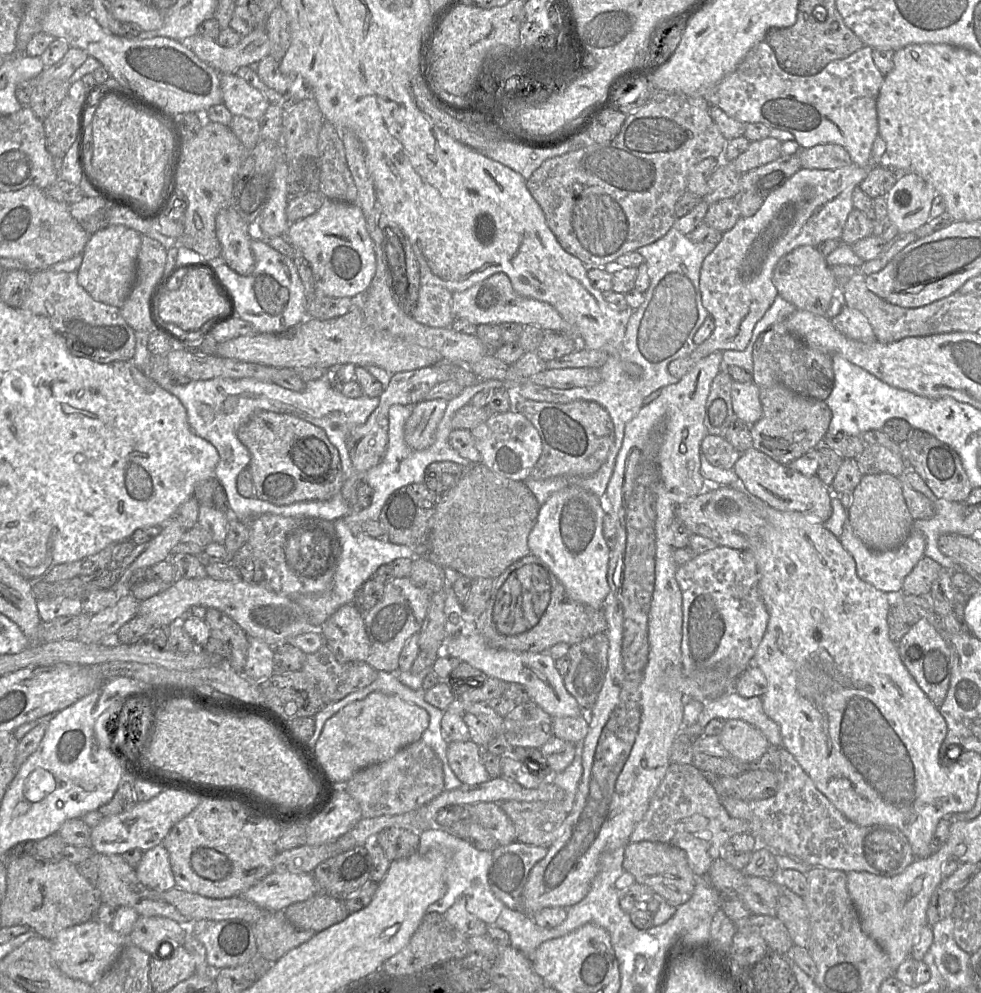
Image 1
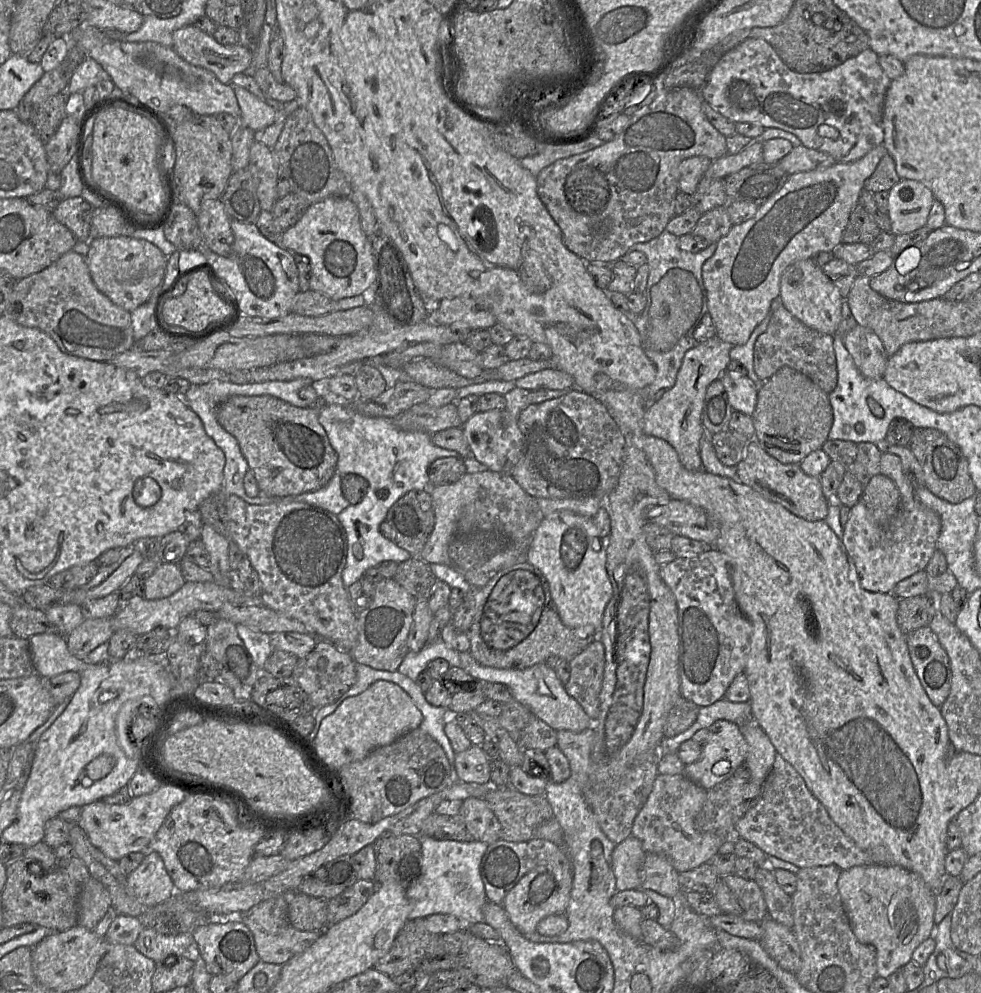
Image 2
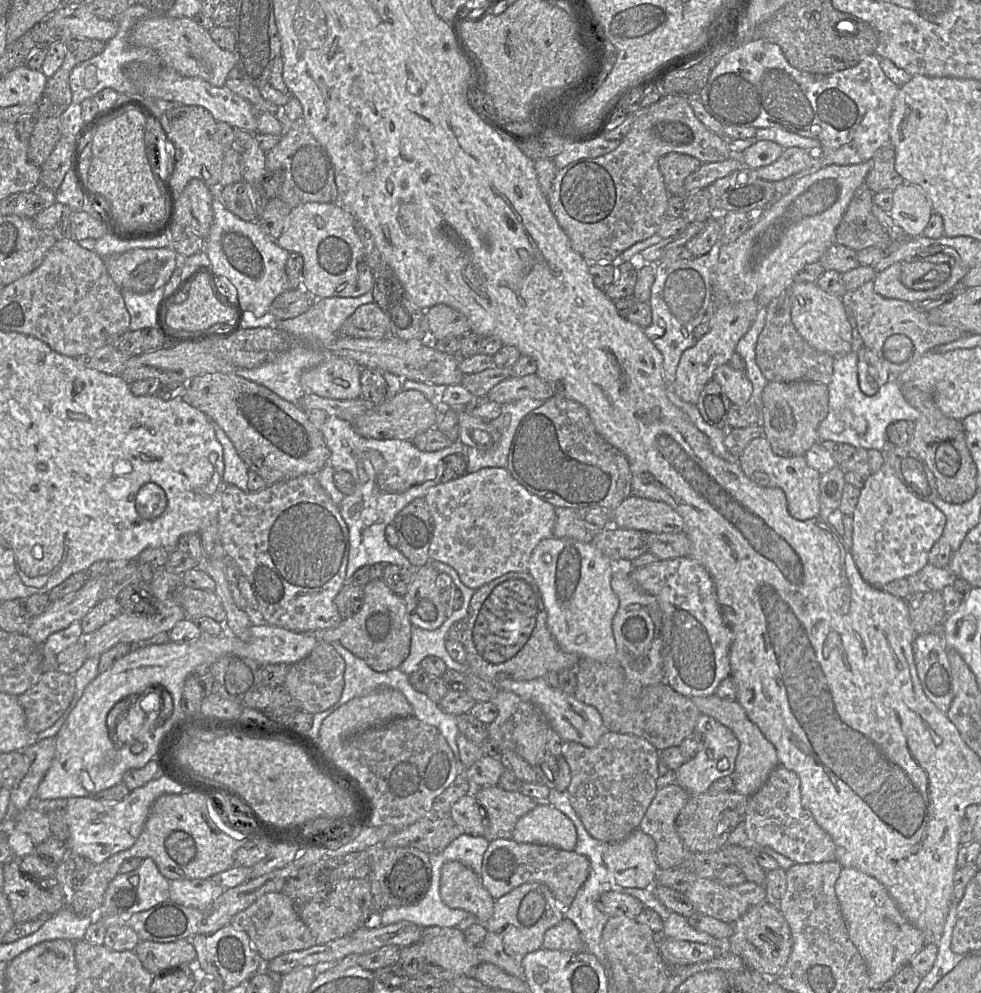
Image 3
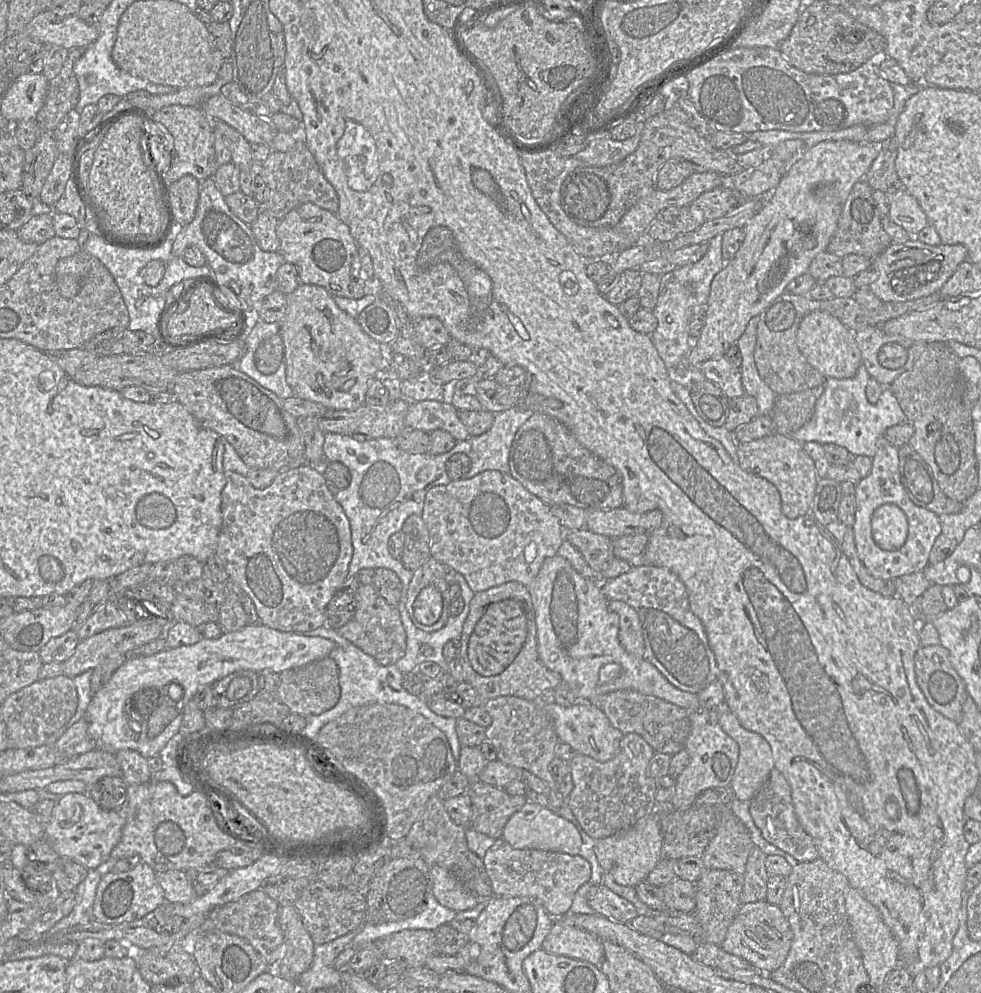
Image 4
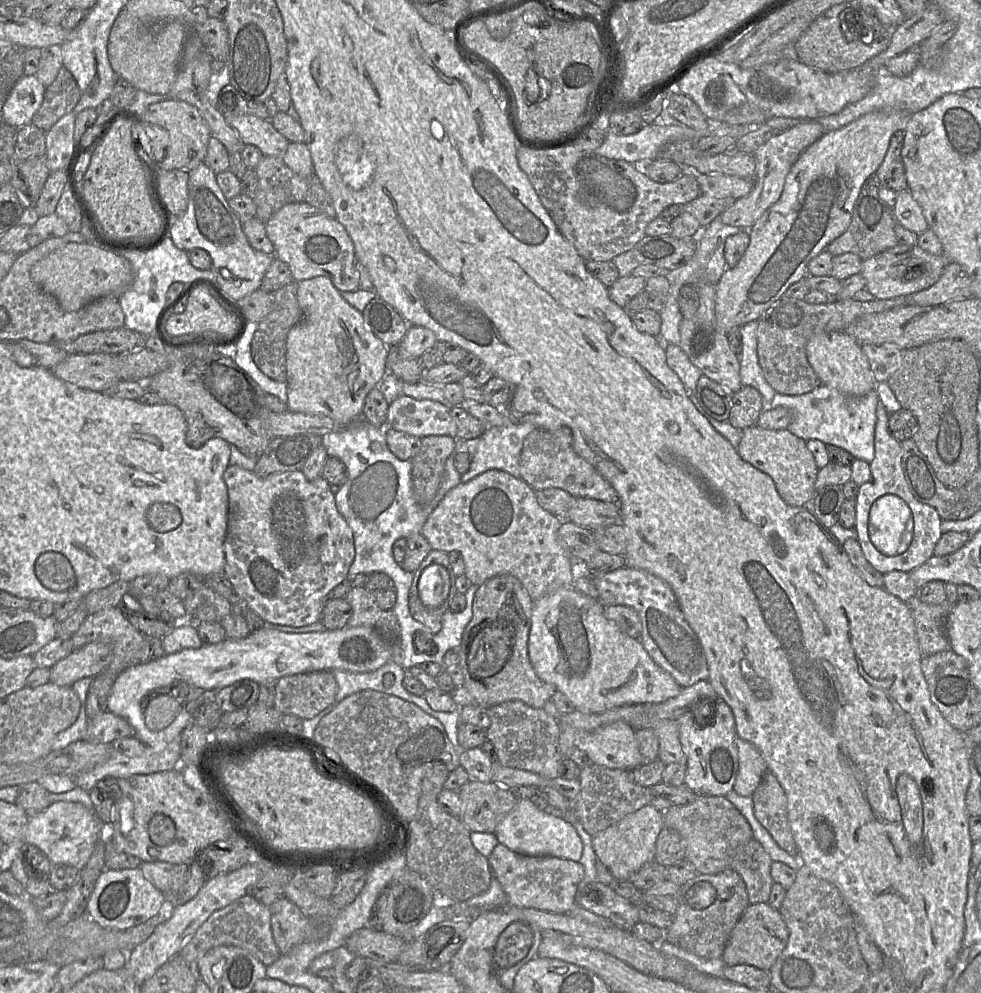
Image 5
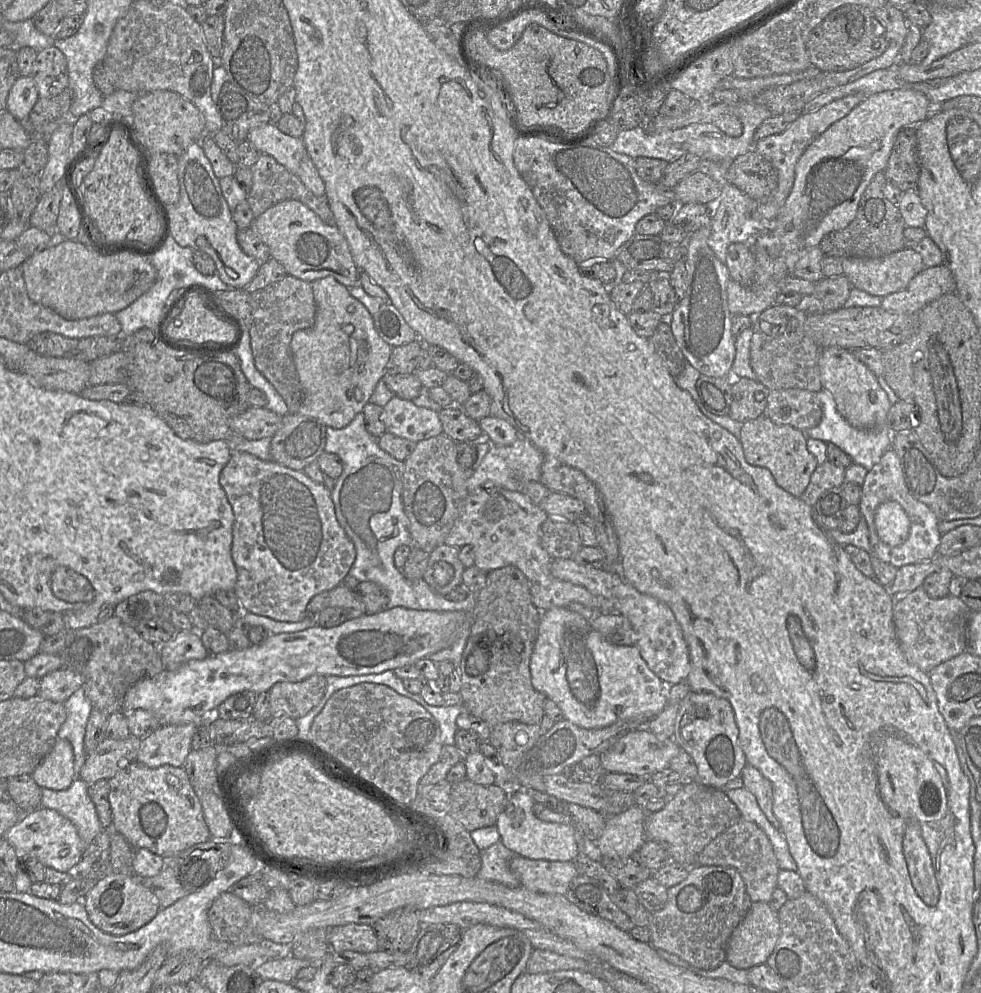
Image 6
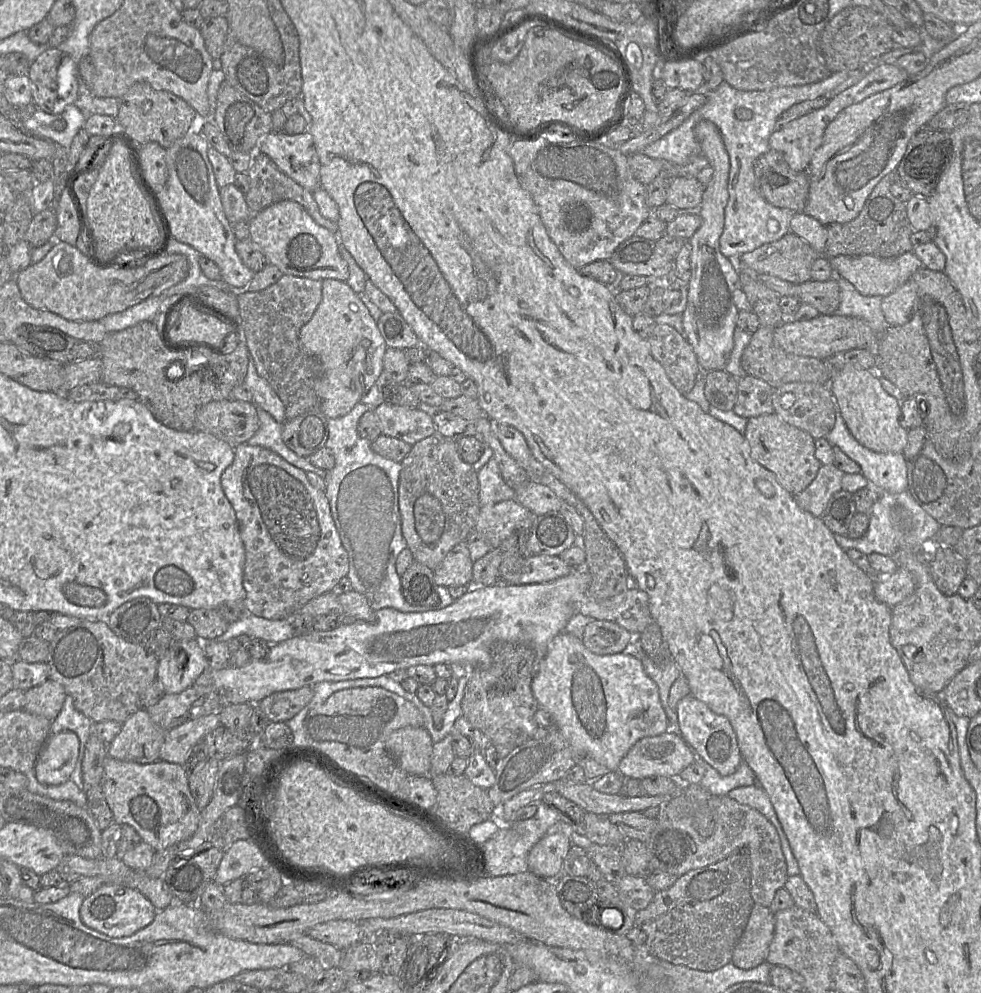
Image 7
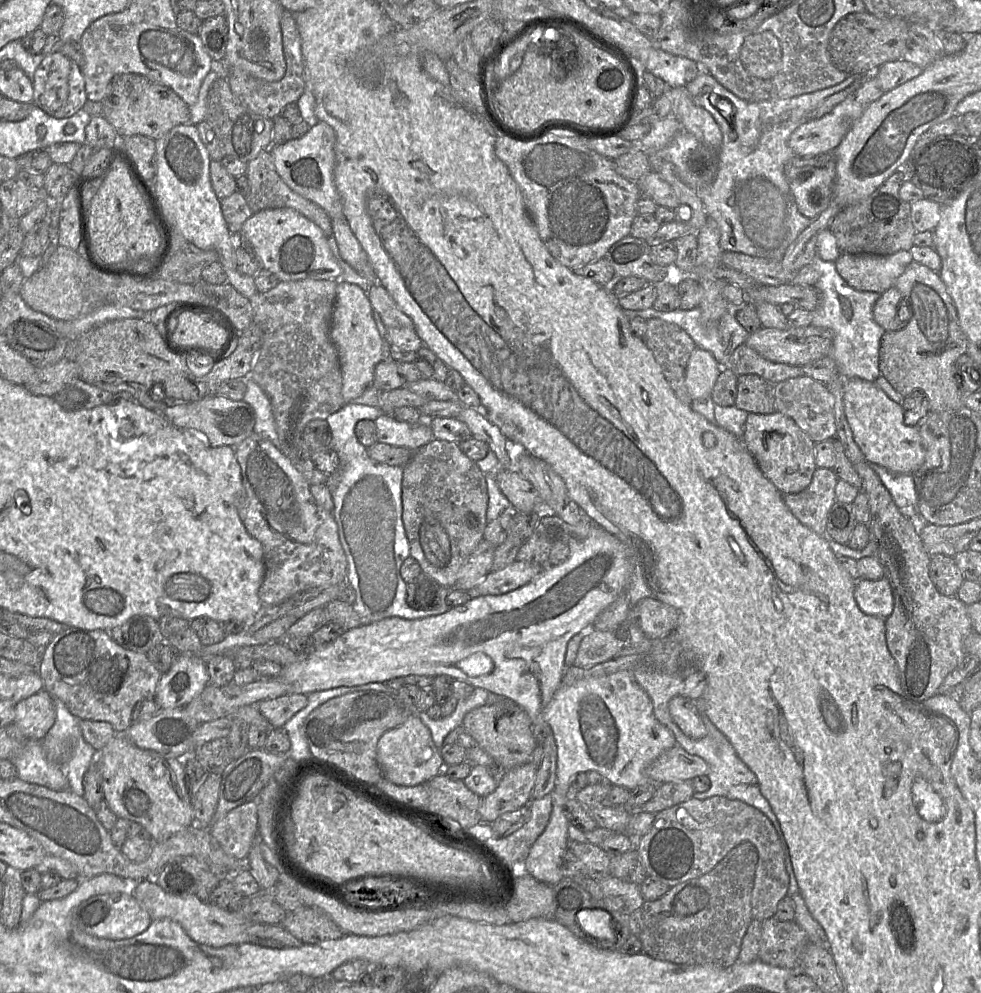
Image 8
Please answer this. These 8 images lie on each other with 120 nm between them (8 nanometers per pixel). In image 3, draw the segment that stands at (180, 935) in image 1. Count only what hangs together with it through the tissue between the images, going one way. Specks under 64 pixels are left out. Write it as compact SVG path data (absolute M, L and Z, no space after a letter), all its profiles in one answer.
M190 939L168 943L139 941L134 951L143 967L152 975L170 975L168 973L171 971L177 972L177 966L197 971L194 965L197 953Z

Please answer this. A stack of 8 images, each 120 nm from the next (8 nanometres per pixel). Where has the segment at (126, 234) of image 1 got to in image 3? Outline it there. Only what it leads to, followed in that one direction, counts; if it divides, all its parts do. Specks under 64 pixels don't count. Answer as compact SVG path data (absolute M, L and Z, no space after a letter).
M173 247L136 248L103 259L120 289L139 294L164 287L178 266L178 253Z

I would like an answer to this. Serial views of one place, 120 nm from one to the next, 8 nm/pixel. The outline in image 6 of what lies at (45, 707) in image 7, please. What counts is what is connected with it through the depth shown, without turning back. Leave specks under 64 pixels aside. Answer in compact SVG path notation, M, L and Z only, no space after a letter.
M60 668L40 679L38 696L64 703L84 683L84 677L73 670Z

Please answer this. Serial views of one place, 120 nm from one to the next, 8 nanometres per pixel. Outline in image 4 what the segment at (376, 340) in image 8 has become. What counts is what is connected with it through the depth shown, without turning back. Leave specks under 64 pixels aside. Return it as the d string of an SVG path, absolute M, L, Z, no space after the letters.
M300 283L293 292L287 294L286 315L280 322L280 335L284 343L286 381L291 387L294 396L320 403L328 409L354 410L364 404L370 380L376 376L388 375L388 373L386 373L386 348L366 334L355 318L349 316L345 311L341 310L335 303L333 296L330 295L322 286Z

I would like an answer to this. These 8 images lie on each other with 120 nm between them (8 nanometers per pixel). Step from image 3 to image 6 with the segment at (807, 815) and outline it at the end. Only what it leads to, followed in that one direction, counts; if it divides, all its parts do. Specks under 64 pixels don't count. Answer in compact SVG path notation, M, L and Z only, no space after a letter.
M746 764L740 774L743 786L756 798L768 821L780 830L780 822L773 813L773 790L771 782L750 764Z

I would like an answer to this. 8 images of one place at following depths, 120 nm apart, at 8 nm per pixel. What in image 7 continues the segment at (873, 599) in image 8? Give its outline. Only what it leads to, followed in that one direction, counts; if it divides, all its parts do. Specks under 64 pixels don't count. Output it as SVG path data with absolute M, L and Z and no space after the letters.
M898 568L893 574L877 578L874 594L878 601L890 608L904 601L915 590L912 574L904 568Z

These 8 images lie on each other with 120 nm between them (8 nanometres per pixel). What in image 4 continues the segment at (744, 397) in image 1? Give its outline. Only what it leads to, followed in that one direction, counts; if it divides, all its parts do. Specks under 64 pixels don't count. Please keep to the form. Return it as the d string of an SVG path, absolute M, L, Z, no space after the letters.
M725 357L703 362L700 371L707 380L719 386L729 399L745 394L740 368L732 365Z

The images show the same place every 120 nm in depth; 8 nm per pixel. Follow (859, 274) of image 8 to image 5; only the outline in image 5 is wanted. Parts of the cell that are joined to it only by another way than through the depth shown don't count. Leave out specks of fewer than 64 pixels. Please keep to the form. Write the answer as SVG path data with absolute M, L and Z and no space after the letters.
M896 245L863 260L860 274L866 280L866 290L876 299L896 298L930 288L940 278L949 261L944 255L933 255L918 245Z

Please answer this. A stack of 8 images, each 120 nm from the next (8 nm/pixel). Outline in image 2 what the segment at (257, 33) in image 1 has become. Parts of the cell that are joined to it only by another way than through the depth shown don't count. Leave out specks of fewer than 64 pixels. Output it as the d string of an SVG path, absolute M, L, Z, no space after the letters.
M195 25L175 30L172 37L172 48L182 59L211 71L223 84L231 83L238 73L251 71L252 55L239 43L222 45Z

